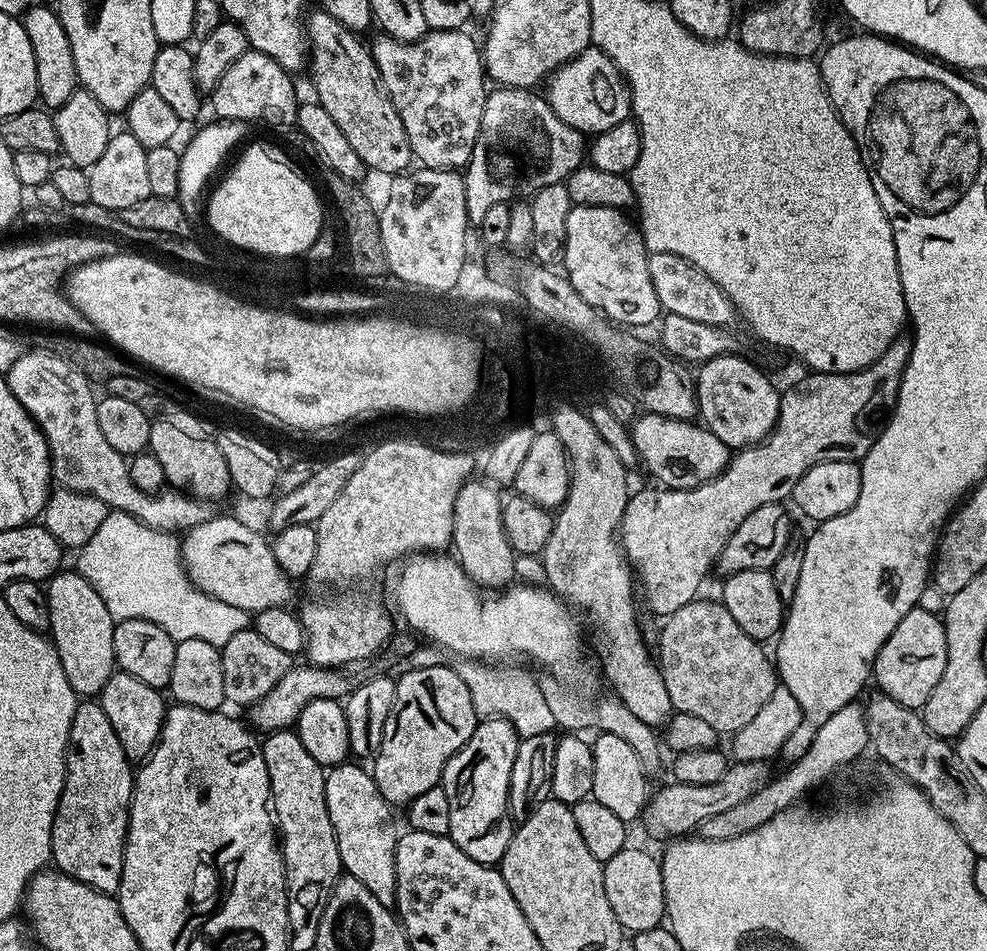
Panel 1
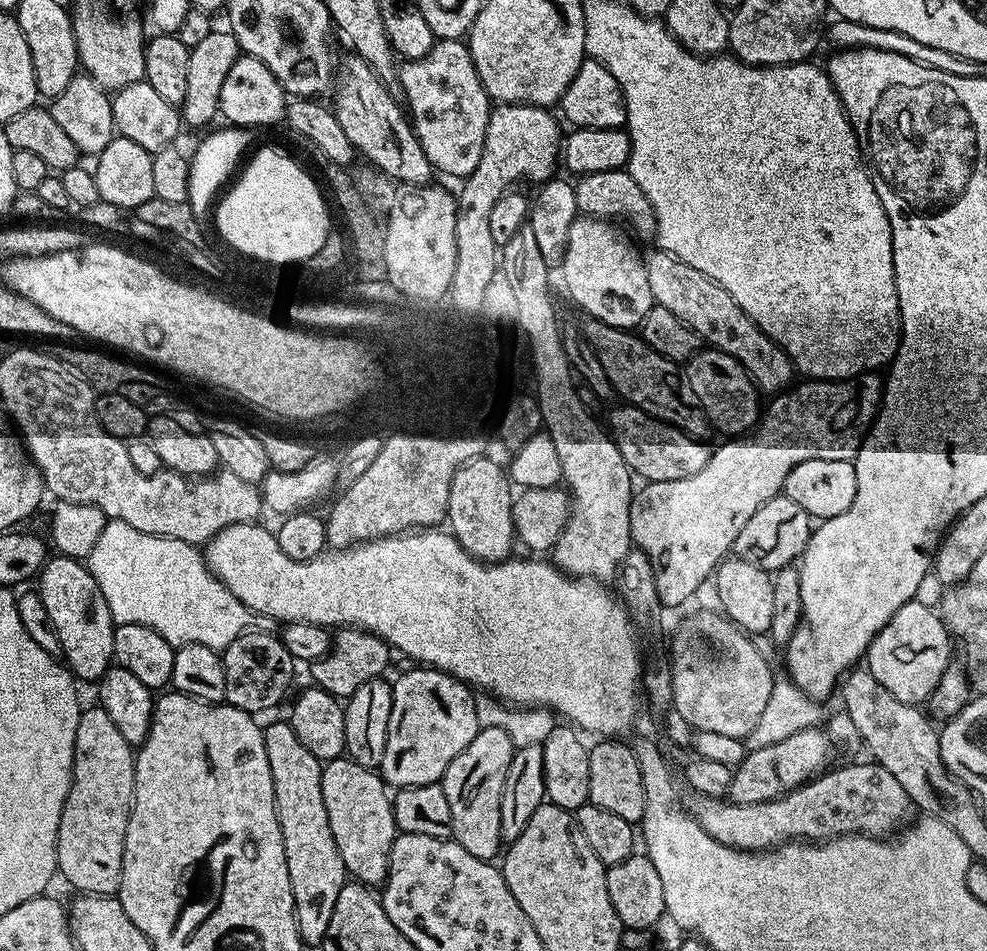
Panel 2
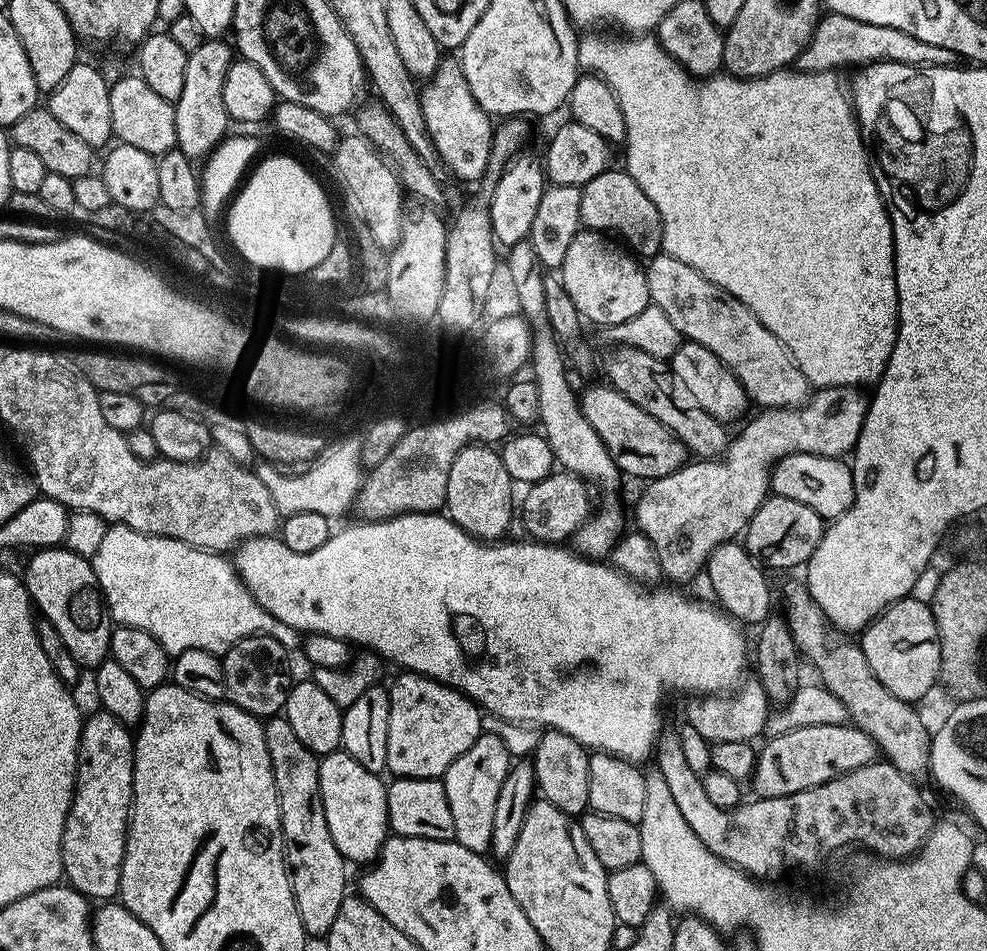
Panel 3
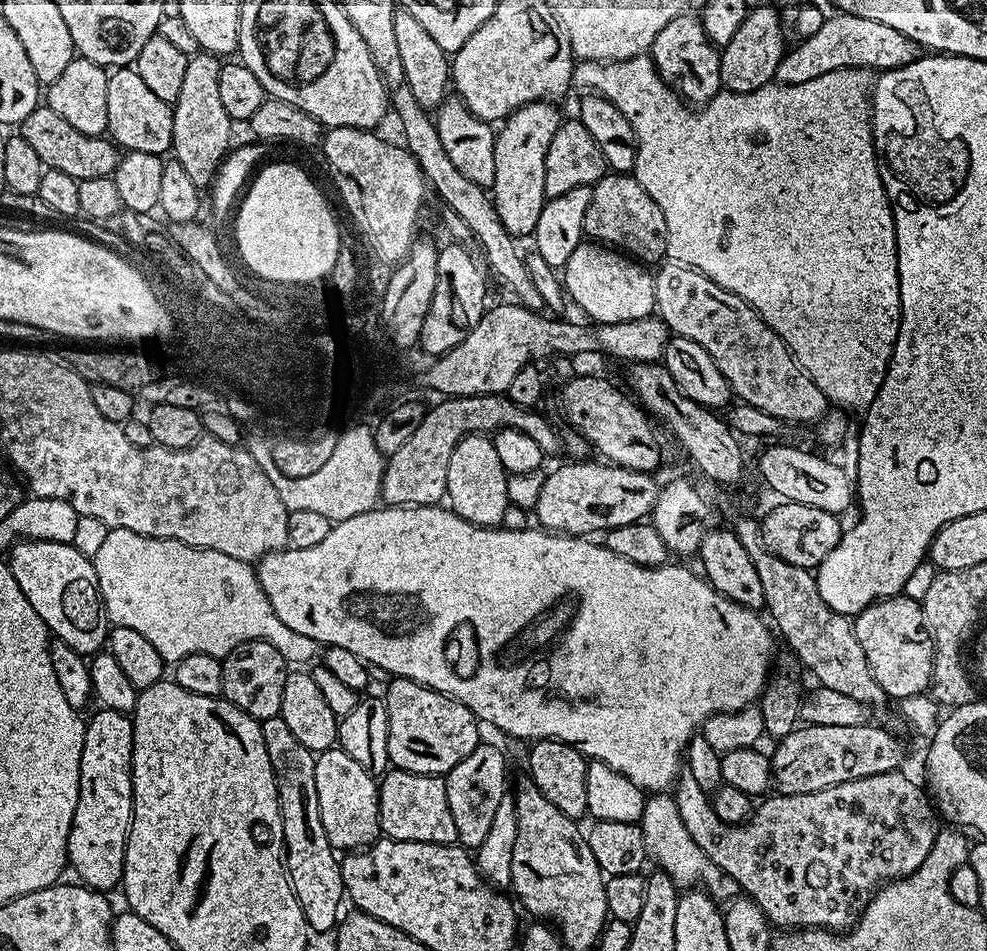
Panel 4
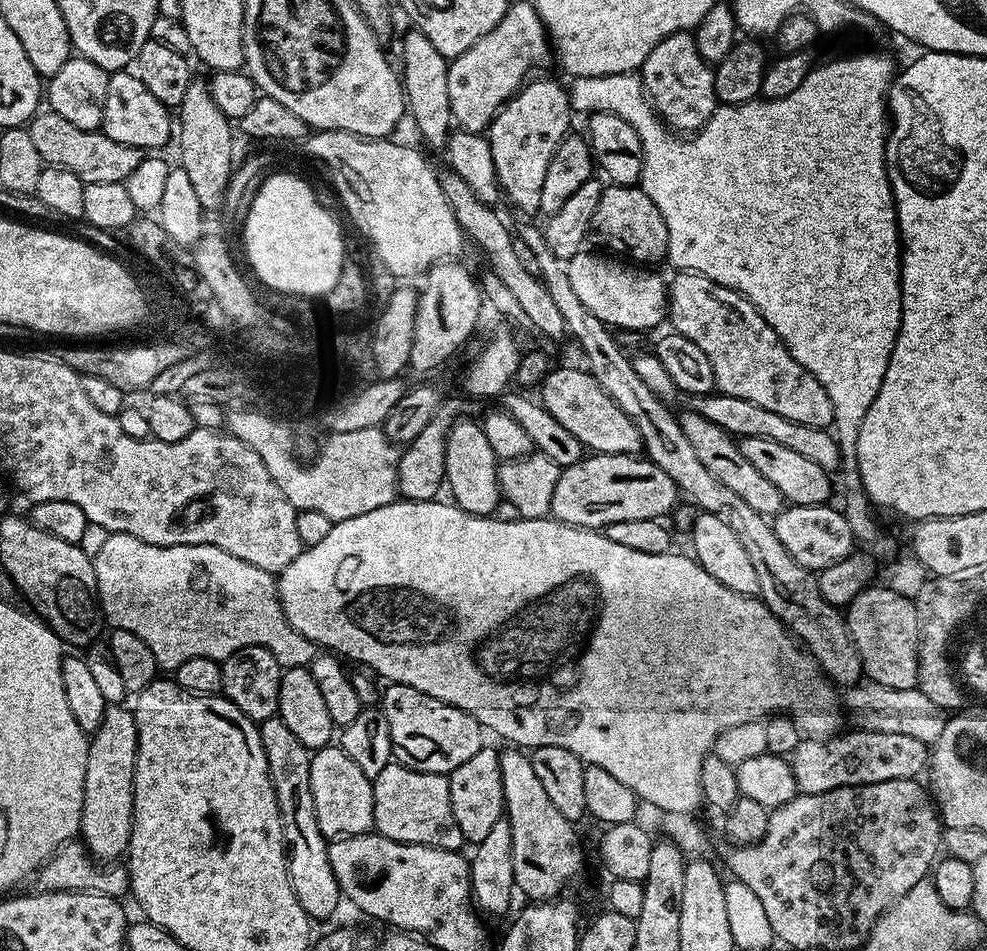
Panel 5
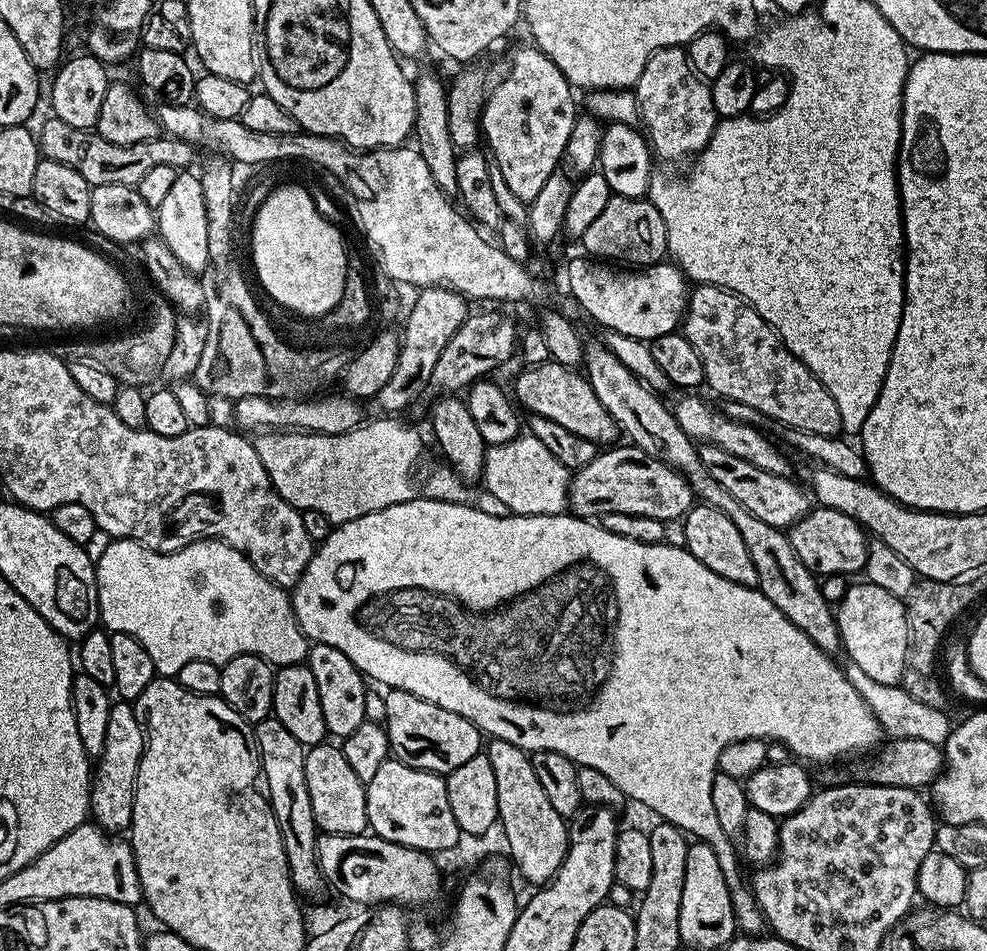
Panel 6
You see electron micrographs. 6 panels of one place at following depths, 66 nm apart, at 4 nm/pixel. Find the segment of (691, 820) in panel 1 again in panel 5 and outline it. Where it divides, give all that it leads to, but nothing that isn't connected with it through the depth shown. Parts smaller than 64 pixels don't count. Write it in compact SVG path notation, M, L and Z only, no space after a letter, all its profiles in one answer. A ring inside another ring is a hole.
M841 731L827 738L804 738L790 753L797 793L826 794L846 786L862 786L891 780L916 780L929 767L930 748L905 734Z

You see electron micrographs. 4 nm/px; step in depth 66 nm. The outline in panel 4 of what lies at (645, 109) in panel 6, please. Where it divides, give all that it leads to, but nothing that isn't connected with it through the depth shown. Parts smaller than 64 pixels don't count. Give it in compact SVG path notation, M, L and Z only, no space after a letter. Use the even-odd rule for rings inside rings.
M699 15L679 16L666 22L666 26L658 30L658 38L654 38L650 57L664 83L689 105L708 104L722 91L720 49L710 42L710 38L706 38L706 30L702 26Z

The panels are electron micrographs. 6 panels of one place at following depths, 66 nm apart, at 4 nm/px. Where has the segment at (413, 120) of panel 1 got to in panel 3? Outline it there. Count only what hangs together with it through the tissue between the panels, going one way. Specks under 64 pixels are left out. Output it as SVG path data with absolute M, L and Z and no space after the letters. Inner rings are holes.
M441 59L436 72L425 84L428 85L420 88L422 115L426 118L426 128L430 130L441 165L445 169L448 167L460 180L483 181L490 162L494 120L482 106L478 106L478 102L474 102L474 94L470 94L470 86L466 86L466 74L462 74L459 59Z

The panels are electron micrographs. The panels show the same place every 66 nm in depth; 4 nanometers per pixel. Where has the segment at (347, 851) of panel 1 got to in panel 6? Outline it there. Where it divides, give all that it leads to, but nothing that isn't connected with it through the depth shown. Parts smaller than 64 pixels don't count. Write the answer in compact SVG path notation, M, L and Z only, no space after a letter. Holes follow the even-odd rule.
M325 742L311 745L305 751L306 790L310 790L310 806L314 810L317 829L330 836L359 836L369 831L366 814L366 785L346 762L343 747Z

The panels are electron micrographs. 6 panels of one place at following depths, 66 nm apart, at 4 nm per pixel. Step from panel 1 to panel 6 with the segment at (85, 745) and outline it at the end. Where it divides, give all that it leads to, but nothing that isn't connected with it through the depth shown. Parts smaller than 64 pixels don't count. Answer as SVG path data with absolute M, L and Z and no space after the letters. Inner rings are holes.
M128 702L113 703L110 710L110 722L106 725L106 746L98 758L94 775L90 780L90 816L99 824L105 832L120 834L132 827L132 815L134 814L134 794L136 793L136 779L138 778L138 766L144 753L144 726L137 709Z

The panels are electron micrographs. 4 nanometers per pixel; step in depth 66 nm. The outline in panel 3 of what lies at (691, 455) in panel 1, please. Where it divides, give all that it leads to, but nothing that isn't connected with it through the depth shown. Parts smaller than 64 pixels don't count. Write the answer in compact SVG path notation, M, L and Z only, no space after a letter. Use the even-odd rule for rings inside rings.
M601 382L585 392L581 391L578 399L582 414L586 414L586 422L598 430L598 438L602 438L625 477L637 476L640 482L647 482L684 467L686 449L683 442L669 428L662 426L658 418L650 418L646 410L634 406L634 402L630 402L630 398L623 396L616 388Z

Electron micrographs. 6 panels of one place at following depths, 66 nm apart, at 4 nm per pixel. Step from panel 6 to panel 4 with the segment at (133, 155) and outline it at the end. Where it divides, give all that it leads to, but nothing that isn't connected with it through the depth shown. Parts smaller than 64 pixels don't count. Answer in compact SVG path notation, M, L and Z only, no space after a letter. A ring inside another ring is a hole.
M37 106L26 114L26 118L18 125L18 135L26 138L38 158L42 158L45 168L62 170L62 174L70 174L75 180L86 178L106 178L118 166L122 152L112 143L111 139L104 136L91 136L82 134L70 126L59 114L54 114L47 106Z

